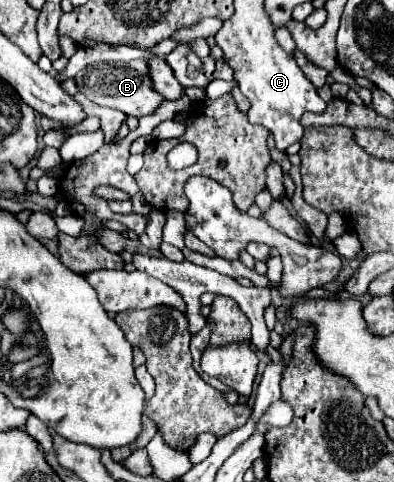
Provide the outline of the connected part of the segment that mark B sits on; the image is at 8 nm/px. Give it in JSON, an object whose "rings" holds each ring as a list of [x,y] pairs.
{"rings":[[[142,58],[130,60],[130,62],[92,64],[76,74],[76,86],[86,98],[96,102],[98,106],[116,108],[116,110],[120,110],[128,116],[136,116],[136,118],[152,114],[164,102],[164,98],[152,88],[150,74],[148,74],[148,60],[142,60]]]}

